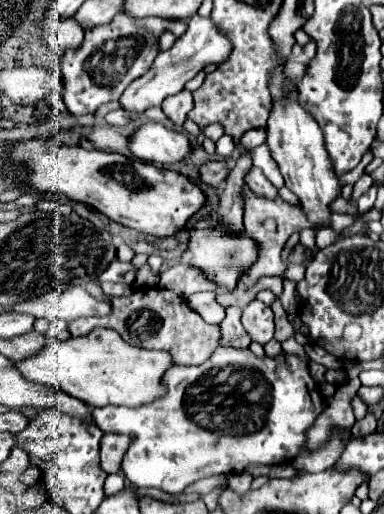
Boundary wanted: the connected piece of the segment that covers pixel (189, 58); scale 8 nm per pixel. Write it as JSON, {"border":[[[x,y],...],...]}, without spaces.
{"border":[[[192,16],[188,22],[188,32],[184,36],[180,36],[174,46],[170,50],[158,52],[156,60],[152,62],[152,66],[148,68],[146,74],[142,74],[140,78],[136,78],[122,94],[120,98],[120,106],[122,110],[128,114],[128,118],[138,118],[140,114],[146,112],[146,108],[152,106],[160,106],[162,100],[170,94],[176,94],[184,88],[184,84],[194,78],[206,64],[220,64],[228,58],[232,46],[226,40],[226,36],[222,32],[216,30],[216,26],[212,24],[210,18],[202,18],[202,16]]]}

